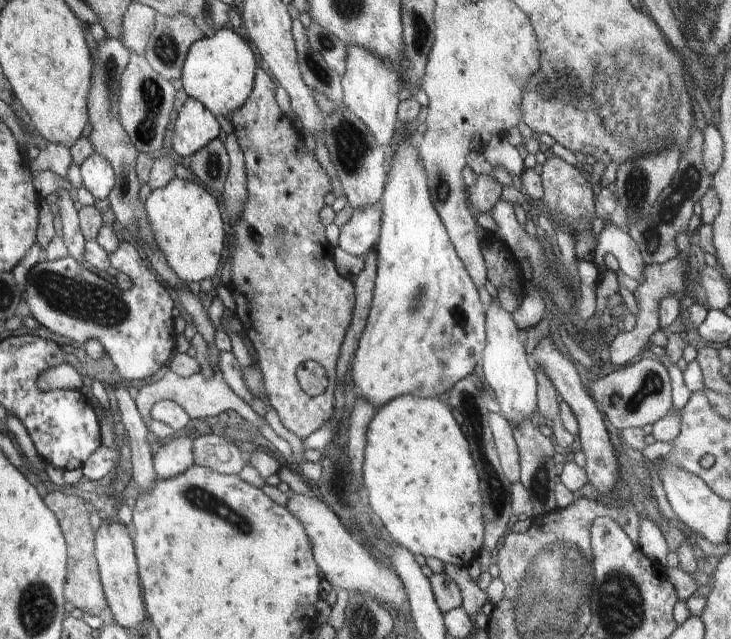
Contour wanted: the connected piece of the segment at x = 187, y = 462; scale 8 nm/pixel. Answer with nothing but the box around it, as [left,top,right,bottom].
[153,435,194,479]

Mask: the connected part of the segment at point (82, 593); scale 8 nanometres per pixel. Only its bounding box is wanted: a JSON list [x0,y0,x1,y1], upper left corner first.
[43,491,113,623]

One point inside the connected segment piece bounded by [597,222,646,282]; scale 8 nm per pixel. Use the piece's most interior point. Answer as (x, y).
(615, 240)

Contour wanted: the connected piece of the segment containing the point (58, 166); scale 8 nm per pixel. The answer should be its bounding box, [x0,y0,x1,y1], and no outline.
[27,143,72,178]

